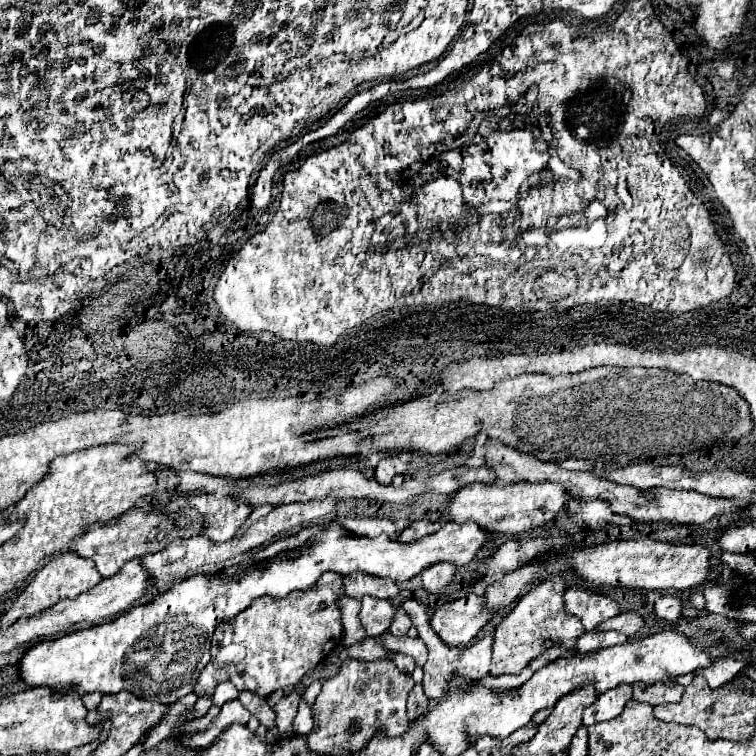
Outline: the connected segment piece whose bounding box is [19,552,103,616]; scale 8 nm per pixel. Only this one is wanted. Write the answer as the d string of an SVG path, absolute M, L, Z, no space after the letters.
M73 552L55 554L41 570L37 570L37 574L29 582L29 586L19 594L21 596L21 616L31 616L39 610L45 610L63 598L75 598L77 594L95 588L101 580L103 580L103 576L85 558L81 558Z

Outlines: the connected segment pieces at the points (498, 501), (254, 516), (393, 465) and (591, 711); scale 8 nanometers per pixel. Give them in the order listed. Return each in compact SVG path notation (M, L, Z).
M481 482L467 484L455 492L455 496L447 502L445 510L441 510L441 520L451 520L451 522L475 522L479 528L485 530L499 530L507 534L523 534L525 530L537 528L545 522L549 522L563 502L567 500L567 494L561 484L555 482L517 482L517 484L507 484L507 486L487 486Z
M263 504L255 507L252 513L249 515L249 518L247 518L245 523L237 531L236 537L242 536L247 531L249 526L258 521L260 518L267 516L267 514L269 514L273 508L277 508L277 506L275 506L275 504Z
M387 456L387 458L379 460L375 480L379 480L381 484L391 484L395 474L405 474L407 472L407 466L409 464L403 462L399 456Z
M619 686L619 690L609 690L607 694L599 694L597 700L583 710L583 724L591 726L619 716L629 700L631 700L629 686Z

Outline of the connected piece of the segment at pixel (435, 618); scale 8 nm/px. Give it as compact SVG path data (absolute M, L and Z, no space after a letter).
M467 594L437 608L431 616L431 628L437 630L439 638L449 646L465 646L491 620L491 616L483 596Z

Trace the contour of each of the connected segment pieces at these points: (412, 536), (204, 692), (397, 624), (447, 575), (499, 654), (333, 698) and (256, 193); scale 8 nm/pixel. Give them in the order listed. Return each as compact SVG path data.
M415 522L411 524L407 530L405 530L405 542L411 542L411 540L419 540L427 534L433 534L441 530L441 522Z
M327 572L309 590L291 592L285 598L259 598L255 606L249 606L233 620L221 622L213 634L213 656L209 664L201 670L193 692L199 698L211 698L219 682L233 682L237 690L249 690L257 696L269 696L275 690L291 690L303 678L303 674L315 668L323 658L327 658L333 648L339 646L343 632L339 594L345 594L343 576Z
M397 612L395 620L391 622L389 632L391 632L393 636L403 636L403 634L407 634L409 628L411 628L411 618L409 618L407 614L403 614L403 612Z
M437 562L421 572L421 580L425 590L429 592L443 592L445 586L451 582L455 574L455 564L451 562Z
M563 576L547 578L535 584L527 596L521 596L517 606L503 618L503 622L495 630L495 646L493 646L493 662L489 674L519 674L533 658L543 652L545 640L563 642L563 646L575 646L575 640L585 632L579 618L571 618L563 610L563 592L565 580Z
M347 658L339 672L321 682L321 694L313 704L313 730L309 732L309 746L313 752L325 754L353 754L363 748L375 730L385 728L389 736L403 734L409 726L405 700L413 688L413 678L395 668L387 660L367 662Z
M275 160L268 161L263 170L259 172L259 178L257 178L255 186L253 186L251 200L253 200L253 206L259 208L259 210L263 210L269 204L269 200L271 200L271 186L273 186L273 178L271 176L275 176L275 170L277 170Z

